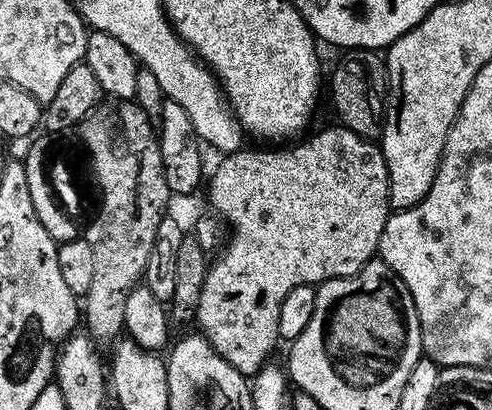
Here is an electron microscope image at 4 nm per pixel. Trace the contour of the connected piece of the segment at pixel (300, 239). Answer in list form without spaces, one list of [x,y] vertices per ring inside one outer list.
[[[334,125],[334,127],[325,127],[322,129],[318,135],[313,135],[310,139],[302,138],[300,142],[301,144],[298,147],[289,147],[286,151],[248,151],[248,149],[242,149],[240,151],[231,151],[228,152],[224,156],[225,159],[222,161],[221,164],[218,165],[217,168],[213,171],[213,176],[208,176],[207,179],[207,187],[209,183],[209,203],[211,206],[214,207],[215,210],[218,211],[216,214],[220,216],[222,220],[223,218],[226,219],[227,222],[233,226],[233,236],[229,239],[229,244],[225,247],[225,252],[221,255],[221,260],[218,263],[213,263],[209,267],[209,272],[205,275],[205,280],[201,283],[201,292],[197,295],[197,323],[200,330],[203,332],[206,339],[209,340],[210,343],[213,344],[213,348],[218,351],[221,356],[224,357],[226,361],[231,364],[235,370],[238,371],[243,376],[252,377],[257,374],[258,371],[261,370],[262,367],[266,366],[267,360],[265,359],[268,357],[269,354],[273,351],[273,346],[276,343],[279,343],[279,305],[283,305],[283,297],[287,297],[287,293],[291,289],[295,289],[299,285],[303,285],[304,283],[308,283],[310,285],[320,285],[325,283],[329,279],[342,279],[343,277],[347,277],[348,275],[353,275],[355,272],[359,270],[359,268],[368,263],[370,259],[374,258],[378,254],[377,246],[379,245],[379,241],[381,240],[381,234],[383,233],[383,229],[387,225],[387,221],[389,220],[391,214],[391,208],[389,206],[389,174],[387,173],[387,165],[385,164],[385,158],[383,157],[383,153],[381,152],[380,146],[376,142],[364,139],[362,135],[359,133],[355,133],[351,130],[350,127],[342,127],[340,125]]]

